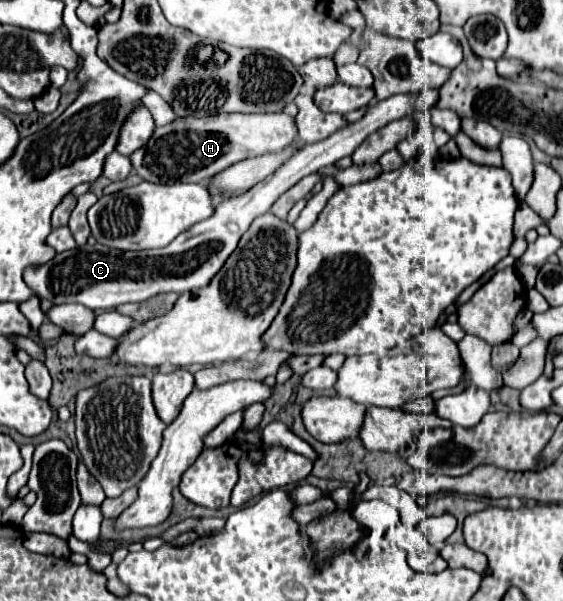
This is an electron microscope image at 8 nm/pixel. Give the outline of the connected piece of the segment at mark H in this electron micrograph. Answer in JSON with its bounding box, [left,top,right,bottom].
[130,111,298,183]

